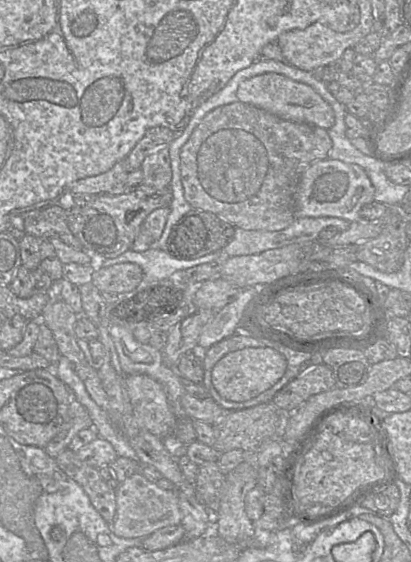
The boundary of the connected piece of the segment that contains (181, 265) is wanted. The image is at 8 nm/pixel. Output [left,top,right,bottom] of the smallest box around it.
[102,247,224,292]

